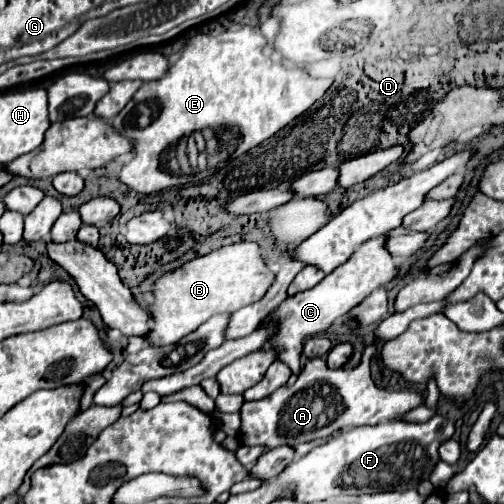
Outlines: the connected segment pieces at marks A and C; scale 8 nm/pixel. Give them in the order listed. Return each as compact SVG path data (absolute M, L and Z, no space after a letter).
M373 342L364 350L362 361L352 369L328 369L324 359L310 359L294 385L282 385L276 389L276 393L258 401L246 401L242 405L242 427L238 431L238 441L248 447L264 445L264 449L270 451L280 445L326 439L358 425L376 425L418 407L422 403L418 393L394 393L374 385L370 377L370 361L377 352L378 344Z
M374 237L360 245L360 249L332 273L328 273L318 285L312 289L300 291L296 295L286 297L268 317L276 317L280 321L280 333L276 333L276 341L268 341L280 361L284 361L292 373L300 373L300 355L302 341L316 333L326 331L338 317L344 317L352 307L364 301L374 289L388 283L396 275L398 267L392 263L392 255L384 249L384 237Z

